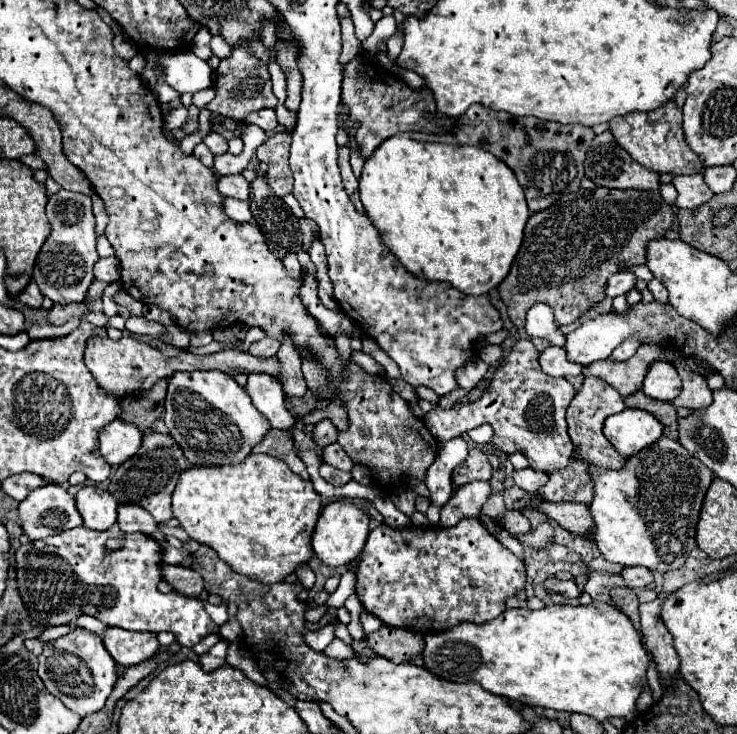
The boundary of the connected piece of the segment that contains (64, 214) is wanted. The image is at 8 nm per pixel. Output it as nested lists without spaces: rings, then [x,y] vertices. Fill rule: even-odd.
[[[60,190],[48,198],[46,216],[52,224],[52,232],[46,238],[34,266],[34,282],[40,292],[48,296],[54,304],[82,302],[94,280],[92,266],[98,260],[96,234],[94,234],[94,214],[92,200],[86,194]]]

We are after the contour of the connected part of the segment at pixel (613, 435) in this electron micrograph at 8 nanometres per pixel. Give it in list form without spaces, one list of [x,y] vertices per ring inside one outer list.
[[[626,408],[606,418],[604,434],[622,456],[632,456],[662,436],[662,424],[646,410]]]

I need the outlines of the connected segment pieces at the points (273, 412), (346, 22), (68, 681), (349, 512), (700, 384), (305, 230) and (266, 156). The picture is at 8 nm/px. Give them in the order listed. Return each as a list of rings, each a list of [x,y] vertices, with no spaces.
[[[250,376],[246,384],[256,410],[270,422],[272,428],[288,428],[294,422],[294,416],[286,410],[286,396],[278,378],[270,376]]]
[[[350,16],[342,20],[342,44],[344,44],[344,48],[342,48],[342,54],[340,54],[340,62],[344,66],[348,60],[352,60],[362,50],[358,38],[354,36],[354,24],[352,24]]]
[[[74,628],[66,636],[46,642],[42,654],[38,656],[38,662],[38,676],[50,694],[58,696],[66,708],[80,716],[98,712],[116,684],[114,658],[106,652],[102,638],[84,628]]]
[[[334,500],[328,506],[322,508],[320,518],[316,522],[316,530],[312,534],[312,548],[314,554],[326,564],[326,566],[342,566],[342,564],[350,564],[352,560],[358,558],[358,554],[362,552],[364,544],[366,544],[366,536],[370,532],[368,528],[370,518],[368,514],[358,508],[356,504],[348,502],[348,500]]]
[[[680,358],[674,362],[684,388],[674,400],[674,406],[684,406],[684,408],[706,408],[712,404],[712,390],[706,384],[706,378],[686,366],[686,362]]]
[[[302,218],[302,220],[300,220],[300,230],[302,230],[302,236],[304,236],[304,240],[302,240],[302,248],[308,252],[310,246],[312,246],[312,242],[314,242],[316,236],[318,236],[316,224],[314,224],[312,220],[308,220],[308,218]]]
[[[282,130],[272,134],[262,146],[256,148],[256,158],[268,164],[266,180],[278,198],[292,192],[292,172],[288,164],[290,140],[292,140],[292,132]]]

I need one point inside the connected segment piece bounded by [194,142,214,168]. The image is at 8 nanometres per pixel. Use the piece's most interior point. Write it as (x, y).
(201, 152)

